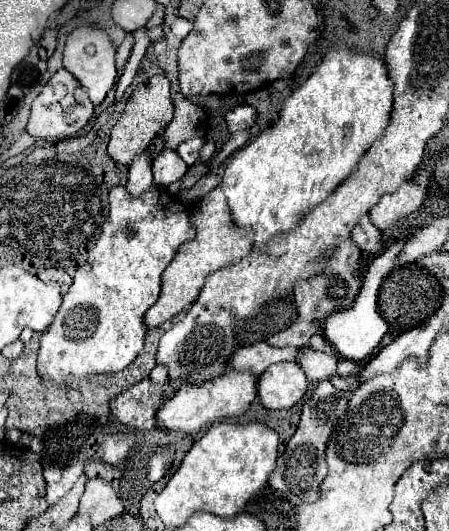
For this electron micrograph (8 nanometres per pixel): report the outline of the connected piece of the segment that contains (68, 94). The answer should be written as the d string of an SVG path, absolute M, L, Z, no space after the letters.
M61 68L53 74L49 84L35 98L31 116L29 116L29 124L27 124L27 132L37 140L57 142L57 140L75 136L91 120L91 116L93 116L93 104L91 104L87 92L83 92L83 88L81 88L81 94L79 94L79 82L75 82L75 78L65 68Z

